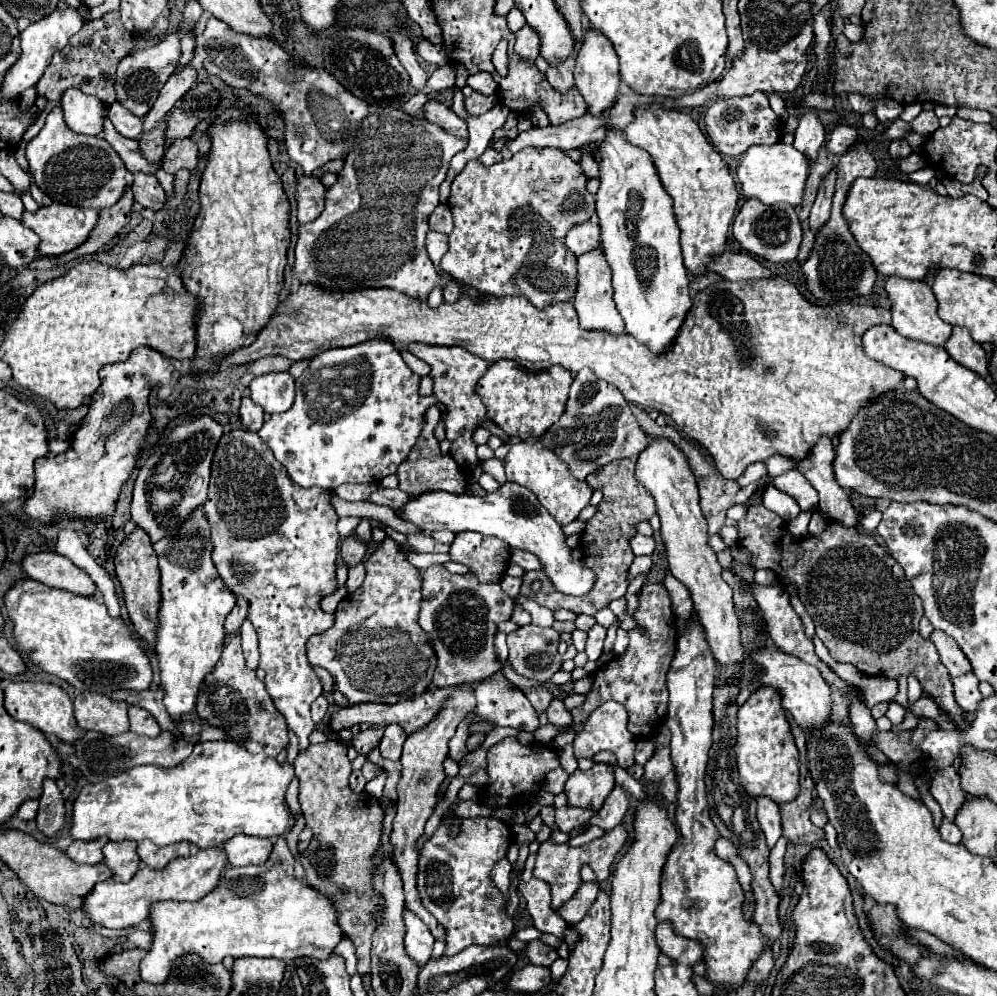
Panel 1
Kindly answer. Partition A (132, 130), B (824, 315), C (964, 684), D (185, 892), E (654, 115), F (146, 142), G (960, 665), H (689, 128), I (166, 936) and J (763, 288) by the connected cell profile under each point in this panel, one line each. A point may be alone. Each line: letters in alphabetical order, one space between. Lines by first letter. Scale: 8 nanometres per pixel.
A
B J
C
D
E H
F
G
I

